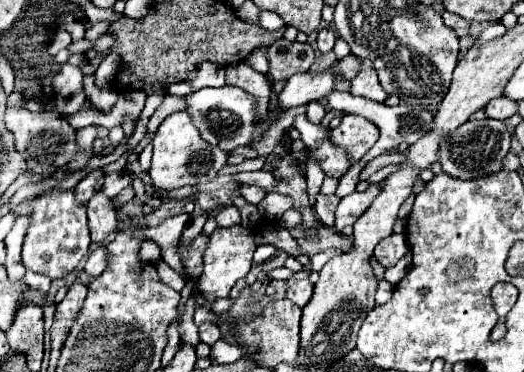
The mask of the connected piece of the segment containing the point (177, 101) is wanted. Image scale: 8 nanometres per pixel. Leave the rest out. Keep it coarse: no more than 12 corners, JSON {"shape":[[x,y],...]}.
{"shape":[[165,95],[151,115],[147,133],[155,133],[167,115],[185,109],[183,99]]}

